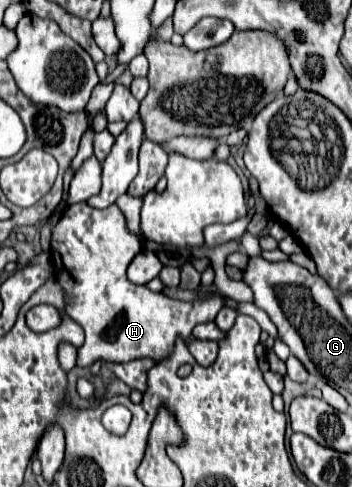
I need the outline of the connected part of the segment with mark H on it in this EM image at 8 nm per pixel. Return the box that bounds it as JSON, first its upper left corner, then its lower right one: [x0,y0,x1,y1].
[51,203,223,367]

